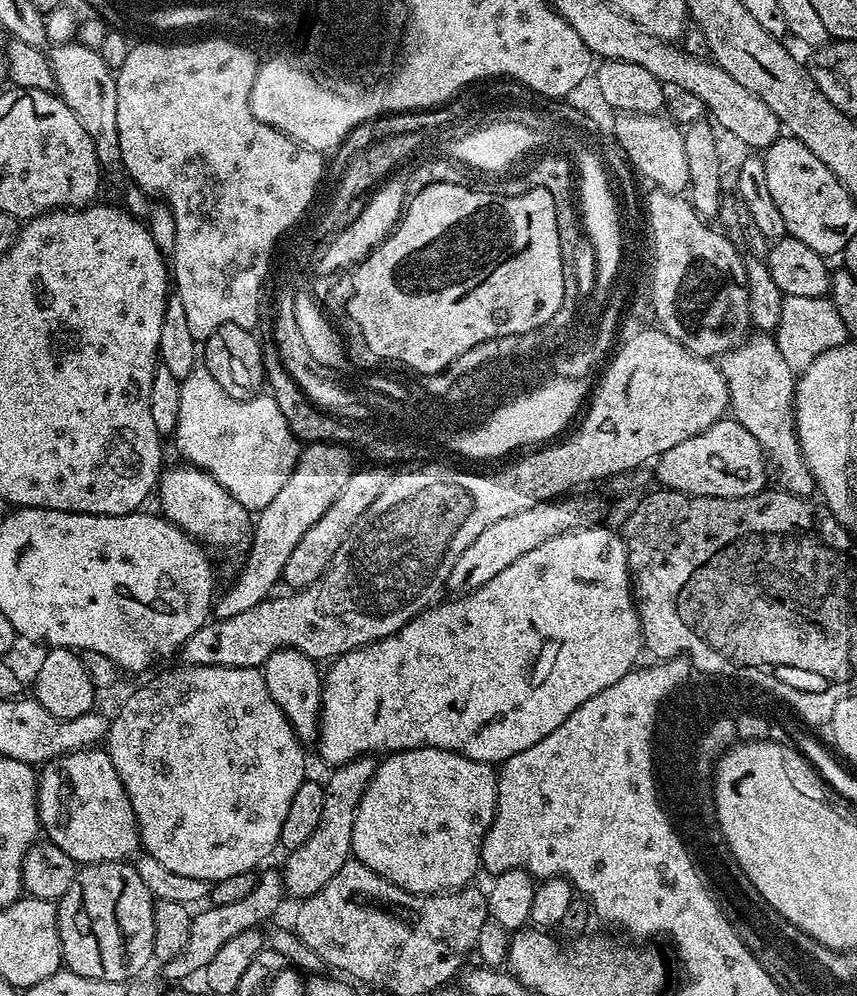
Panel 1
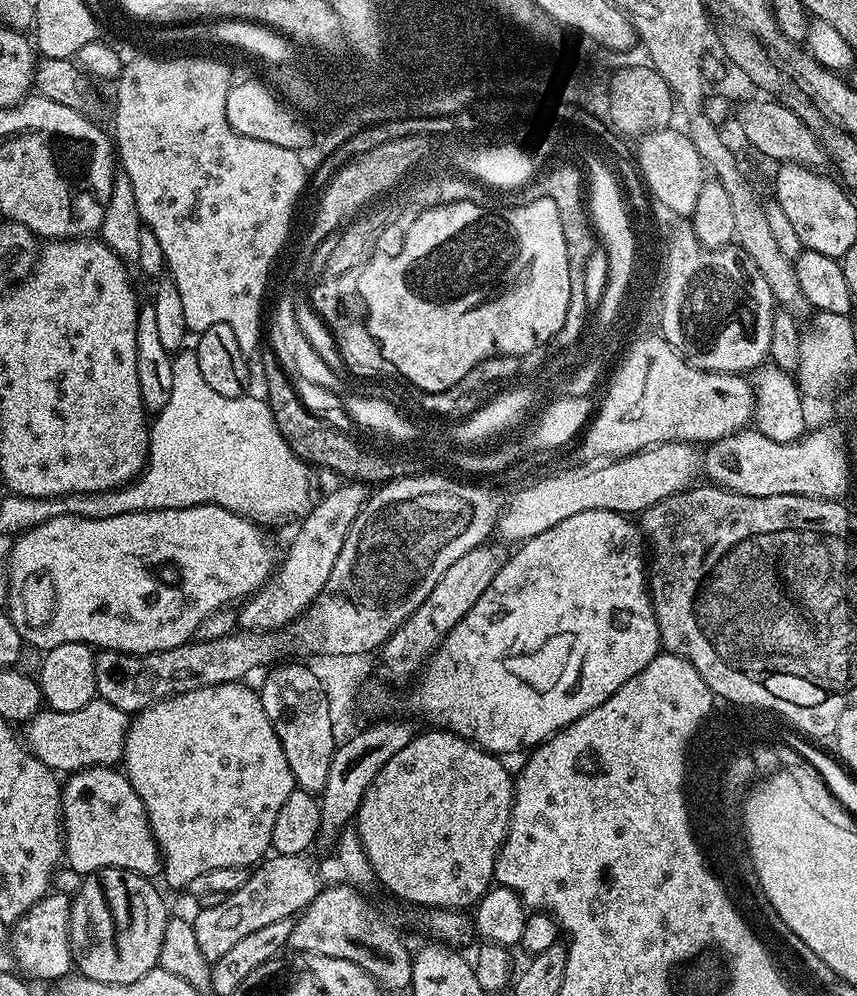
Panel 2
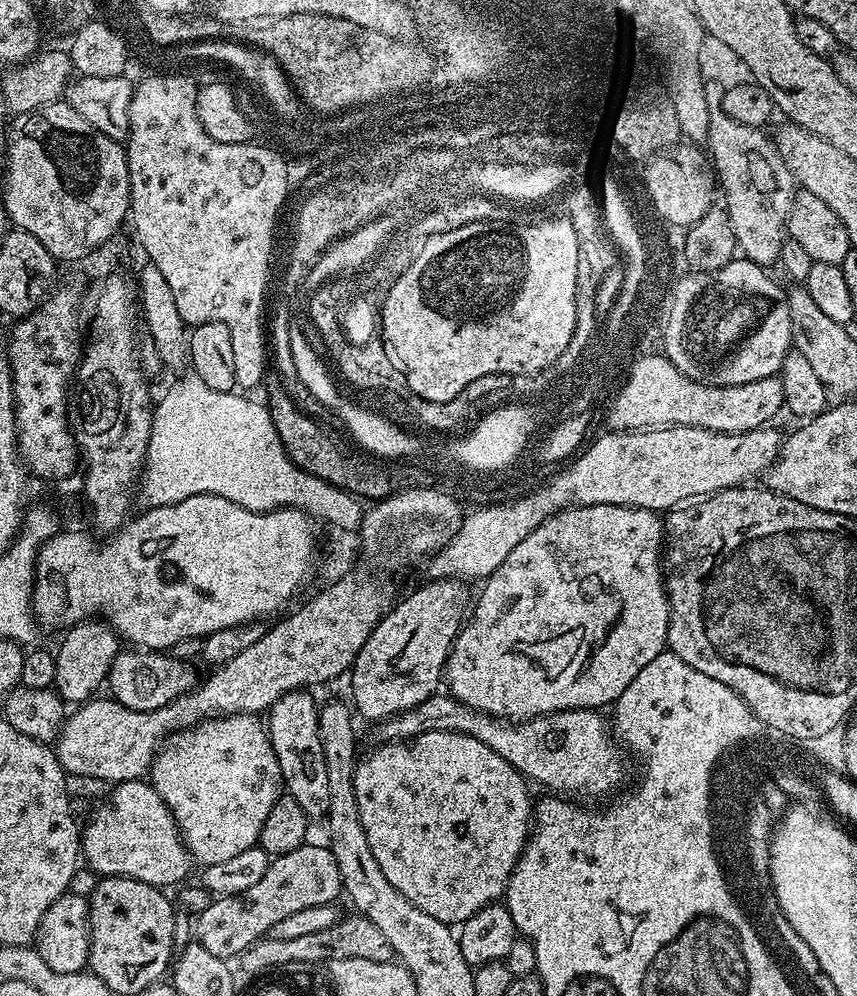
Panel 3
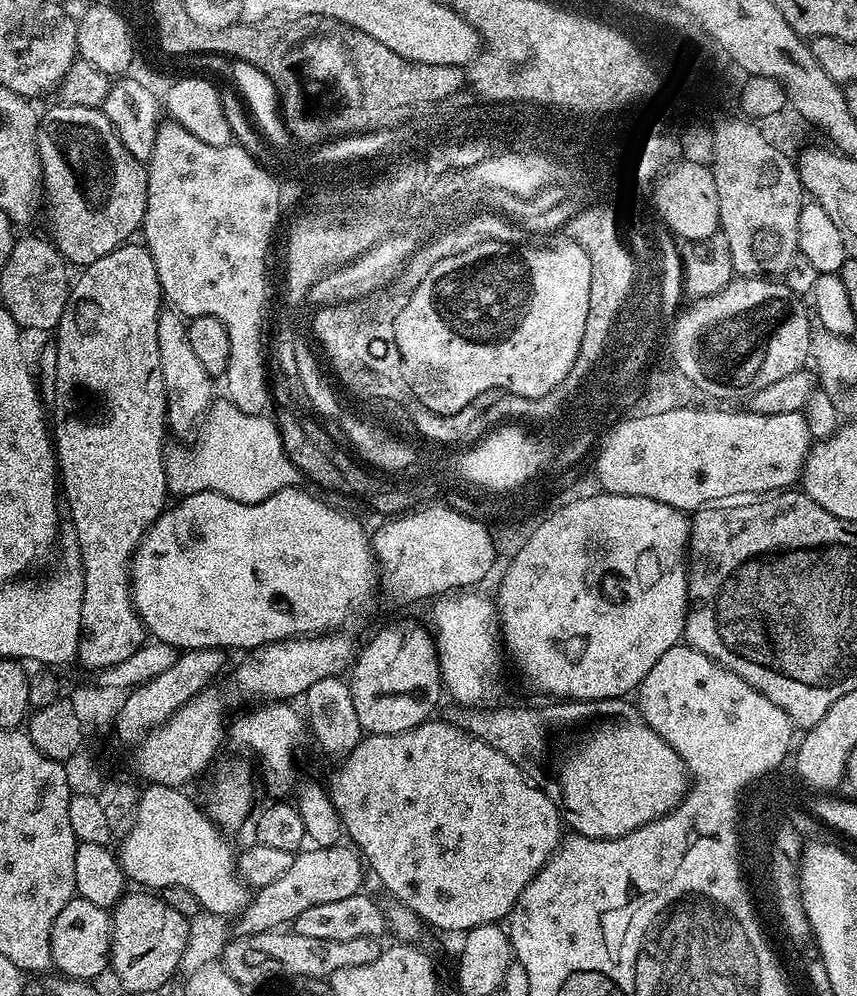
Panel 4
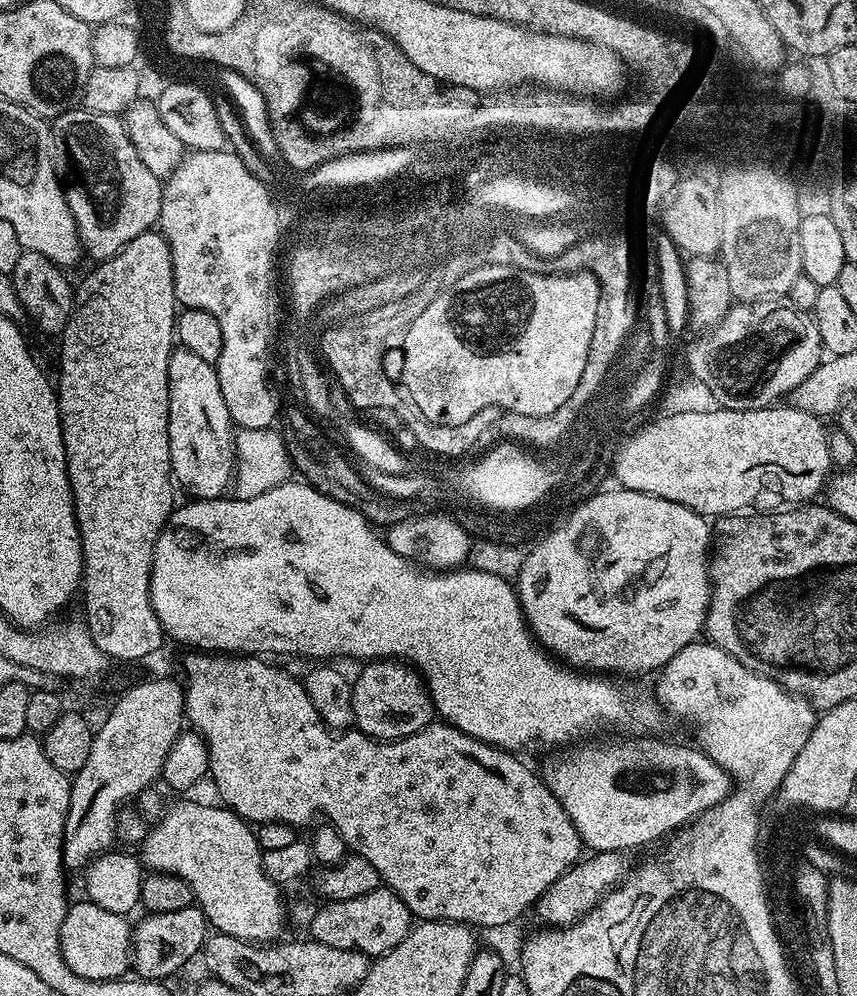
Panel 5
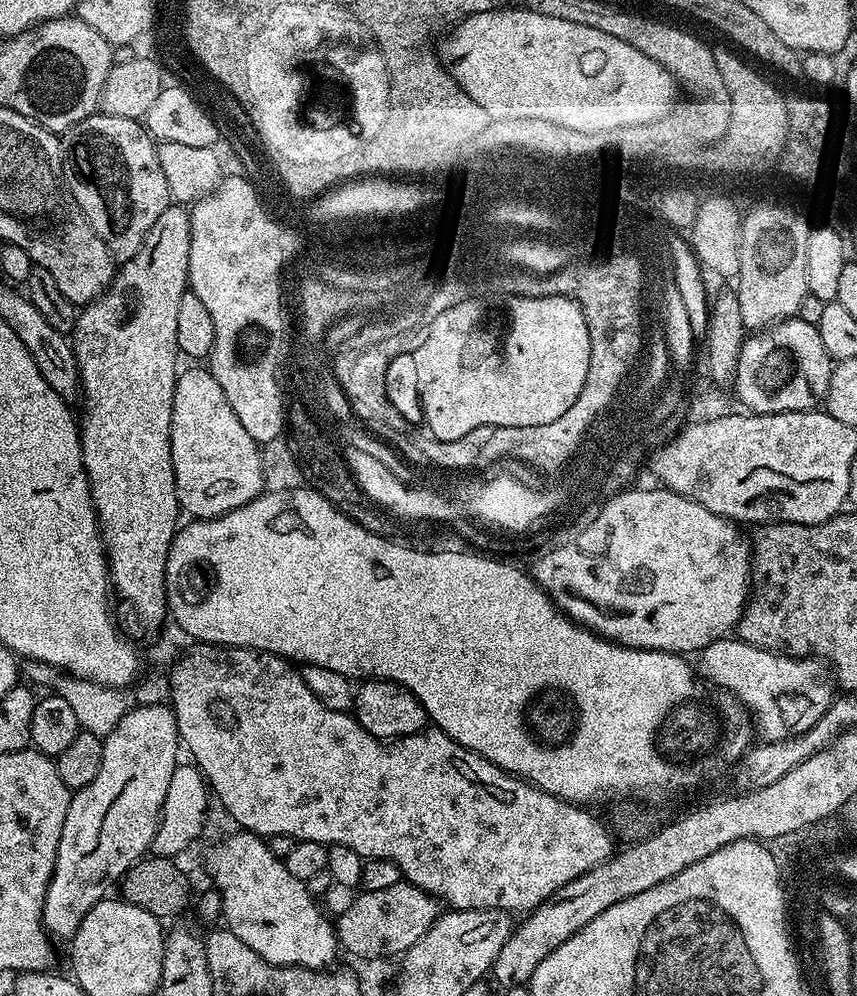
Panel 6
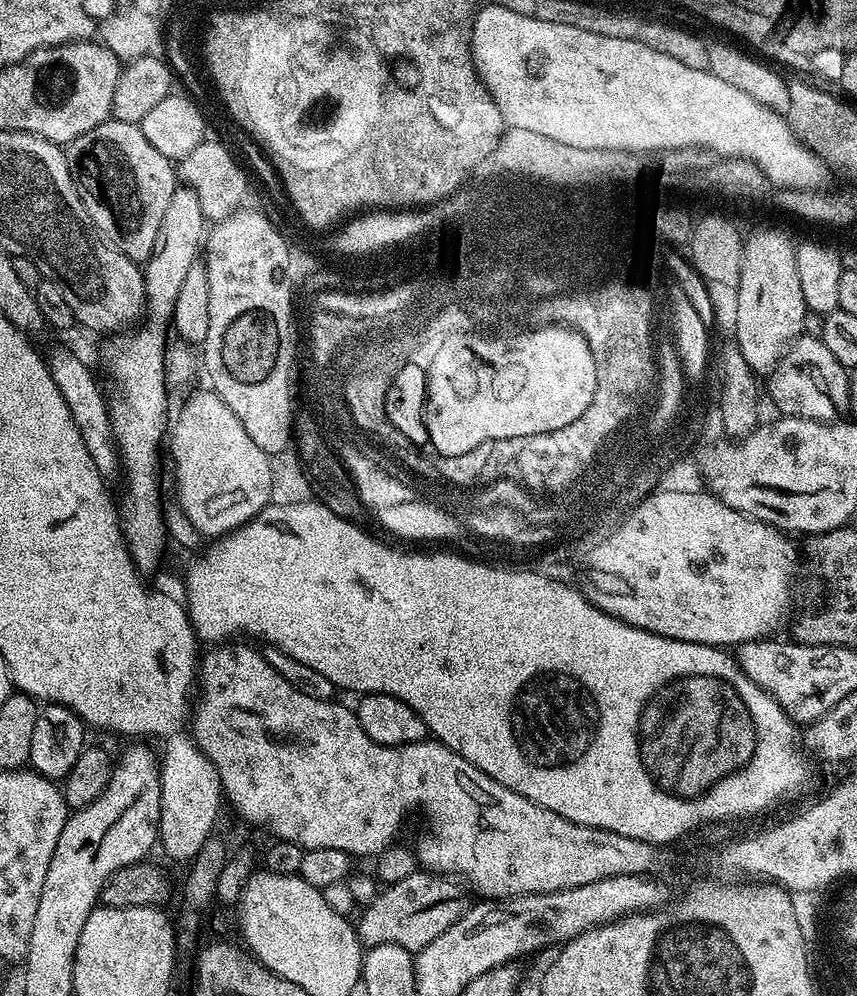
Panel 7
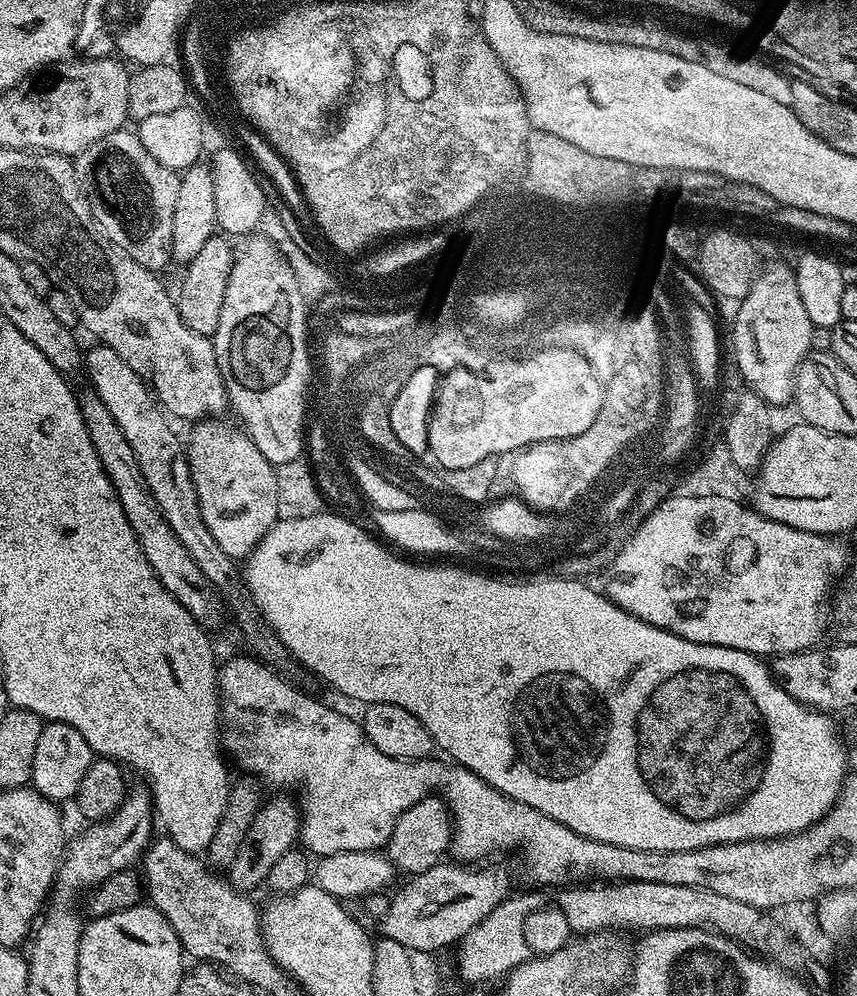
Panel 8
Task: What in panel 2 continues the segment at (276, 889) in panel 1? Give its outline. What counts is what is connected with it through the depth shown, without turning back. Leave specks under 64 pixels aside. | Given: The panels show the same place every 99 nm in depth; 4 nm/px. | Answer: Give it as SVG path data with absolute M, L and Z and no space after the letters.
M269 855L255 865L248 881L238 886L238 890L227 893L218 906L199 909L191 922L194 938L198 938L198 950L202 950L205 958L210 962L222 958L222 954L227 954L246 934L254 934L254 930L262 930L262 926L270 926L270 922L303 913L322 887L320 876L308 859L307 855Z

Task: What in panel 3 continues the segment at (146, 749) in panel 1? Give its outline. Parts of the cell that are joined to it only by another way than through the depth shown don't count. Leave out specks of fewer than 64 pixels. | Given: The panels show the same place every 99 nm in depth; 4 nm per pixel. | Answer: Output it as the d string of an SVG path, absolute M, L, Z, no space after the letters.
M251 712L213 716L189 728L181 728L164 741L150 769L150 783L166 802L170 814L195 863L207 866L227 862L260 843L262 825L282 794L278 760L271 748L265 721Z

